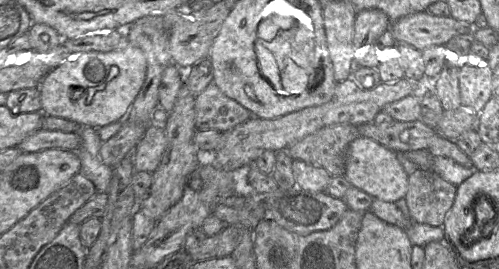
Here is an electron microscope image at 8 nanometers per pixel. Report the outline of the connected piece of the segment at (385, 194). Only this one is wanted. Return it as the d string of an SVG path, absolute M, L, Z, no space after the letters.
M359 135L348 147L345 174L352 186L373 198L395 203L405 198L408 191L408 177L396 152L386 148L371 138Z

